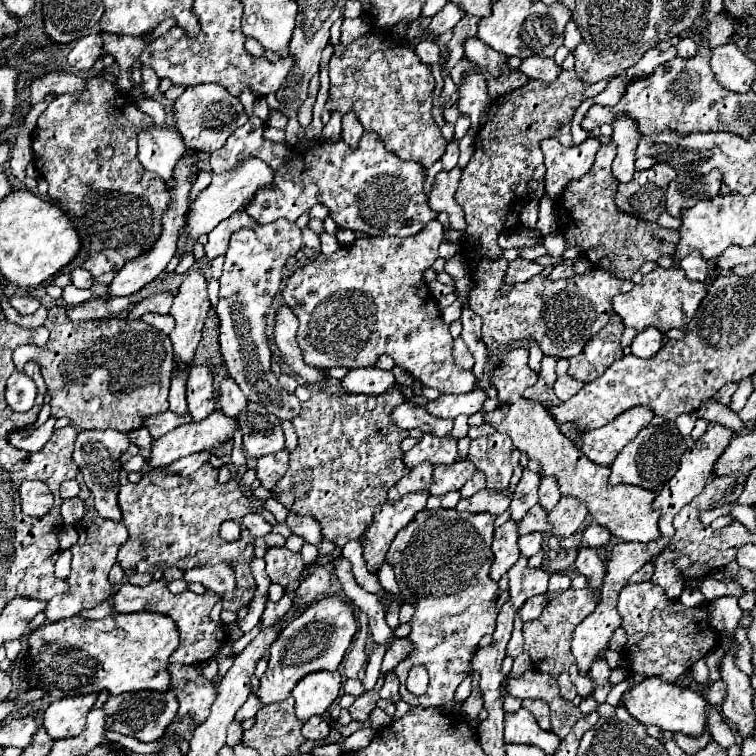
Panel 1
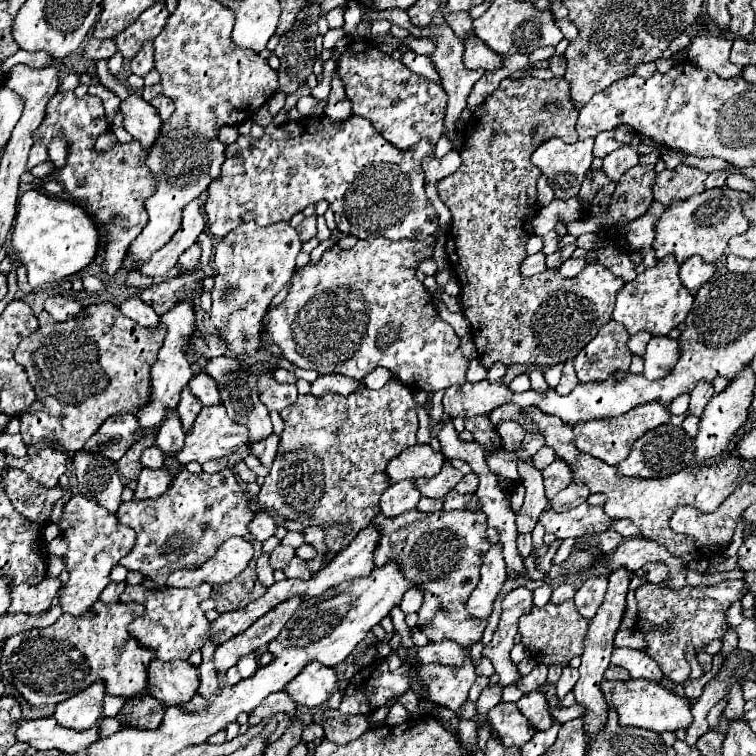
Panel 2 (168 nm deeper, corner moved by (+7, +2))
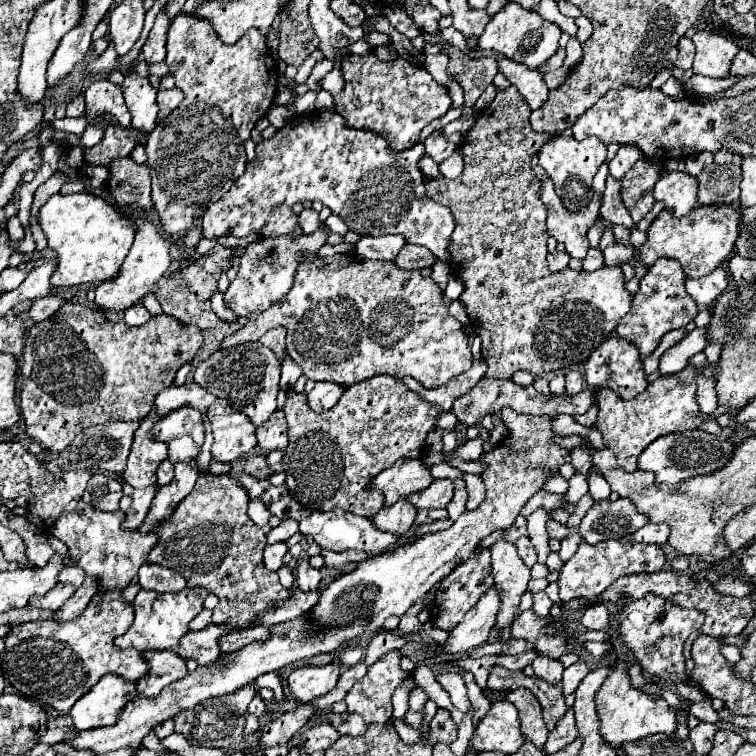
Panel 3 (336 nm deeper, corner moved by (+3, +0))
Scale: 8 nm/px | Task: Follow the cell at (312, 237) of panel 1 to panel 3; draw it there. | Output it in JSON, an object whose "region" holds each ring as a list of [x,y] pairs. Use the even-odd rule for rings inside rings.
{"region":[[[311,208],[311,210],[303,210],[299,214],[299,226],[303,230],[303,234],[313,234],[313,230],[317,230],[317,226],[321,226],[319,214]]]}

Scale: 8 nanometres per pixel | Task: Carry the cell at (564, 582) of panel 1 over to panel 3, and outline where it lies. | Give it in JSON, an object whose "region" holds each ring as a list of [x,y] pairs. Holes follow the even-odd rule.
{"region":[[[541,590],[541,592],[537,592],[537,594],[533,594],[533,612],[535,614],[539,614],[539,616],[547,616],[549,614],[549,610],[551,610],[551,606],[553,606],[553,602],[547,598],[547,594]]]}

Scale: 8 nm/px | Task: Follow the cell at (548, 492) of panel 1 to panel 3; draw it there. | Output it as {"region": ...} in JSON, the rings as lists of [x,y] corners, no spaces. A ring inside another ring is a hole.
{"region":[[[575,448],[571,450],[571,466],[575,468],[577,474],[587,474],[591,470],[591,458],[585,448]]]}

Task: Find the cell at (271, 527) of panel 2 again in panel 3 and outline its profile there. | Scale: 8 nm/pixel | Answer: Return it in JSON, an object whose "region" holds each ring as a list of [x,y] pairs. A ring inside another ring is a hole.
{"region":[[[281,520],[279,526],[271,528],[271,532],[267,534],[267,542],[275,544],[275,542],[283,542],[289,536],[293,536],[297,532],[297,522],[295,520]]]}

